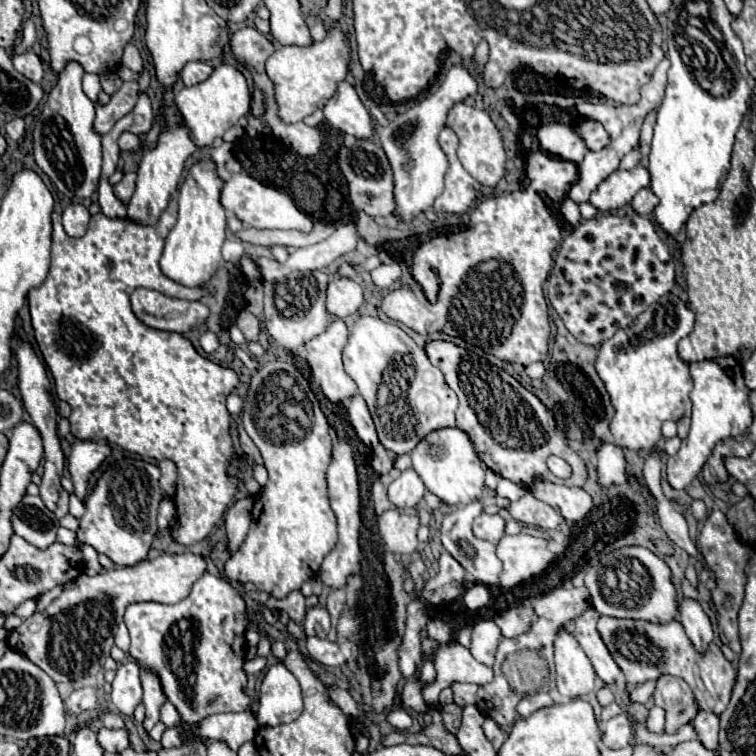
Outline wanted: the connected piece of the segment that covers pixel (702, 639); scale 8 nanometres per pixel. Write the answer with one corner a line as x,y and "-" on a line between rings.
680,596
678,610
680,610
680,622
682,622
688,638
692,640
694,648
702,654
714,638
710,618
704,614
698,600
692,600
686,596

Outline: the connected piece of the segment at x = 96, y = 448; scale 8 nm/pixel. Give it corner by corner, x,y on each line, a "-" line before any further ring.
74,440
72,452
68,456
68,468
74,482
74,492
80,502
86,498
86,486
88,476
98,470
98,466
104,462
104,458
110,456
110,448
106,444
90,442
90,440

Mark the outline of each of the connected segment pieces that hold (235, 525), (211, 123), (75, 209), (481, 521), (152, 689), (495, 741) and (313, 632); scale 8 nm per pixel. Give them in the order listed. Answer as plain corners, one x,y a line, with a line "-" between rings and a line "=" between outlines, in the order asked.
240,498
226,512
226,524
224,524
226,534
228,534
226,548
230,548
230,552
236,552
248,534
250,520
252,520
250,518
252,504
254,504
252,498
=
220,64
214,68
212,76
196,86
184,86
174,96
174,108
182,116
184,126
190,130
190,138
196,146
212,146
214,138
222,136
228,128
238,124
238,120
250,108
250,90
242,72
234,66
=
72,204
62,212
62,224
64,232
70,238
80,238
86,234
90,222
90,212
82,204
=
480,514
472,524
472,532
480,540
496,544
504,536
504,518
500,514
=
140,668
140,680
144,688
144,706
146,706
146,720
144,728
150,732
150,728
160,720
160,708
166,702
166,694
162,692
162,684
158,684
158,676
150,672
148,668
=
489,716
486,717
482,728
486,738
492,742
492,746
494,746
494,748
500,748
502,742
504,742
504,730
=
314,606
306,612
304,618
304,632
308,636
318,636
318,638
326,638
330,630
330,616
328,610
324,606

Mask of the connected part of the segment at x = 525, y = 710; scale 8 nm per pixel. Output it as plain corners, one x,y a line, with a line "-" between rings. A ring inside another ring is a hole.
538,692
538,694
530,694
530,696
524,696
518,704
518,714
520,716
530,716
532,712
544,708
544,706
552,706
552,698
546,694
546,692

